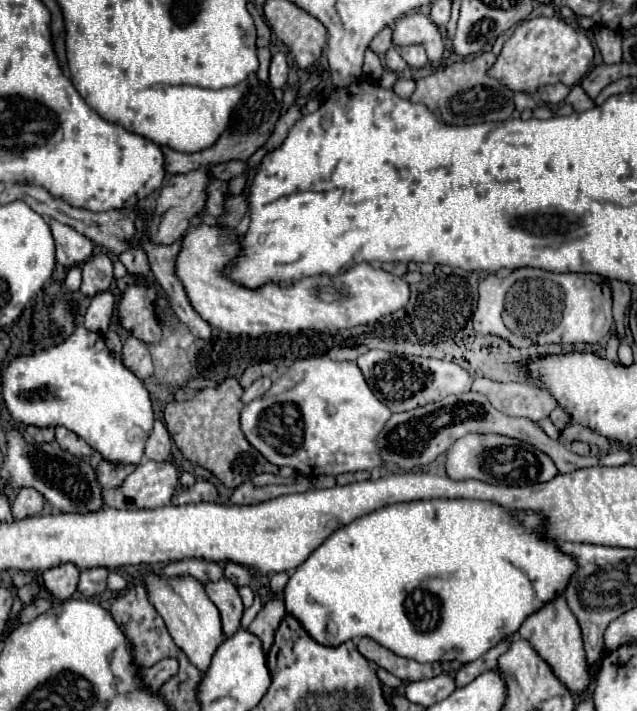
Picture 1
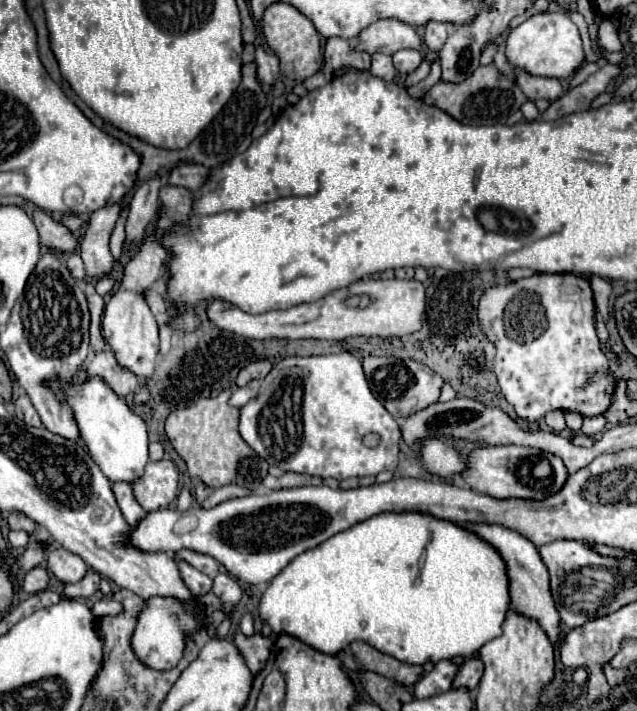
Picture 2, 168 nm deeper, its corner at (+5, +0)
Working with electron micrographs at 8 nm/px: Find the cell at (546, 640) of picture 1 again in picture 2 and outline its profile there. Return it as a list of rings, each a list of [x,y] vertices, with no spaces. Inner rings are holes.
[[[467,525],[473,533],[477,533],[481,539],[489,541],[505,559],[507,563],[507,575],[509,575],[509,587],[511,587],[511,607],[519,611],[521,615],[527,615],[527,619],[535,619],[539,627],[547,633],[551,639],[551,645],[559,645],[559,639],[563,637],[561,633],[561,623],[559,623],[559,611],[555,611],[555,601],[551,599],[551,587],[549,587],[549,575],[547,567],[543,567],[543,559],[539,559],[537,547],[519,535],[517,531],[511,531],[501,525]]]

